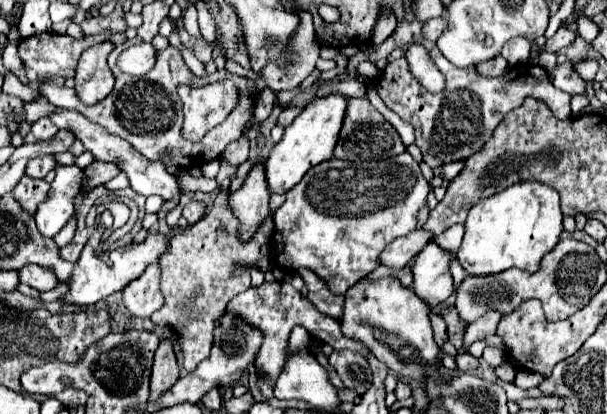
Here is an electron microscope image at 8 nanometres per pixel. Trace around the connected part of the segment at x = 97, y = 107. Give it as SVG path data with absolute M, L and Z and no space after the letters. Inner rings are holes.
M169 46L167 50L161 50L159 56L157 56L155 68L149 74L141 76L141 78L129 78L129 74L123 74L115 66L111 70L115 74L115 88L107 98L103 98L101 102L97 102L93 106L85 106L77 98L73 88L65 88L57 80L39 84L39 94L45 96L53 106L67 108L67 110L77 110L83 116L87 116L91 122L103 126L107 132L125 138L135 150L139 150L151 162L161 162L161 156L165 152L169 152L171 162L179 168L195 168L195 166L203 166L203 164L219 158L223 154L223 150L227 148L227 144L241 136L241 130L243 130L245 122L251 118L251 90L247 86L247 78L232 74L226 69L217 70L215 73L205 76L205 78L199 78L187 68L187 64L181 58L181 52L173 46ZM225 78L233 80L239 90L237 106L227 116L225 122L219 124L217 128L209 130L203 136L201 142L185 140L181 136L181 102L179 102L179 96L177 96L177 86L179 84L203 86L203 84Z

